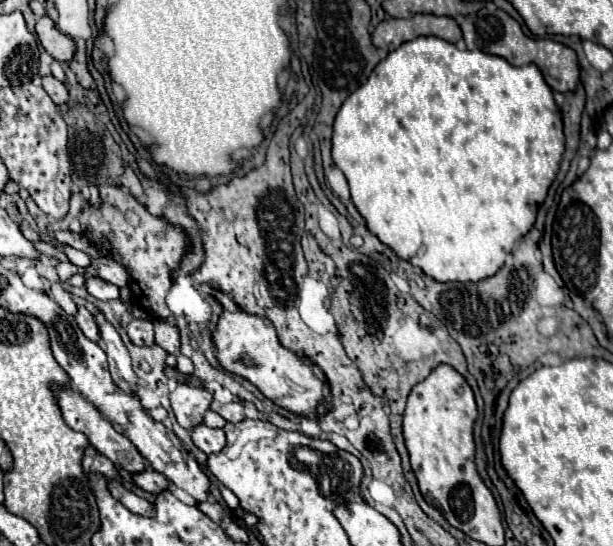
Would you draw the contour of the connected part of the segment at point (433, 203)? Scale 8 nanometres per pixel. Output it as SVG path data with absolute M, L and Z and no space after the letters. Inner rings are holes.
M419 36L403 42L397 50L383 58L371 72L369 80L343 102L333 124L333 160L343 170L351 188L351 198L365 218L369 230L399 258L409 260L413 266L419 266L425 274L439 282L479 282L503 266L507 250L511 250L515 240L523 238L523 234L533 228L537 208L545 200L547 190L559 170L563 150L565 136L561 112L555 104L553 90L547 86L541 70L535 64L511 66L501 56L481 50L459 50L455 44L437 36Z

